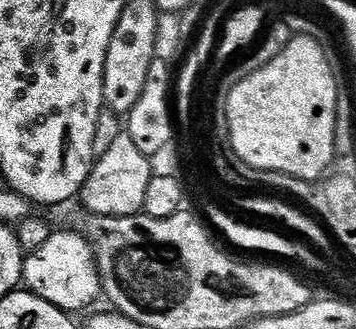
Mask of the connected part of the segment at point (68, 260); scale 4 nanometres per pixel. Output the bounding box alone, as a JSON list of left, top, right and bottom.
[22,230,102,312]

